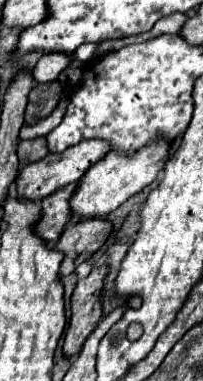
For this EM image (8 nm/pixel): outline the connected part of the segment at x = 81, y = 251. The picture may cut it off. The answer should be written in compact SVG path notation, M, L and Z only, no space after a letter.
M85 219L79 223L69 223L61 233L59 241L53 245L53 249L65 255L59 269L59 277L69 275L97 249L101 249L109 231L111 223L105 219Z

